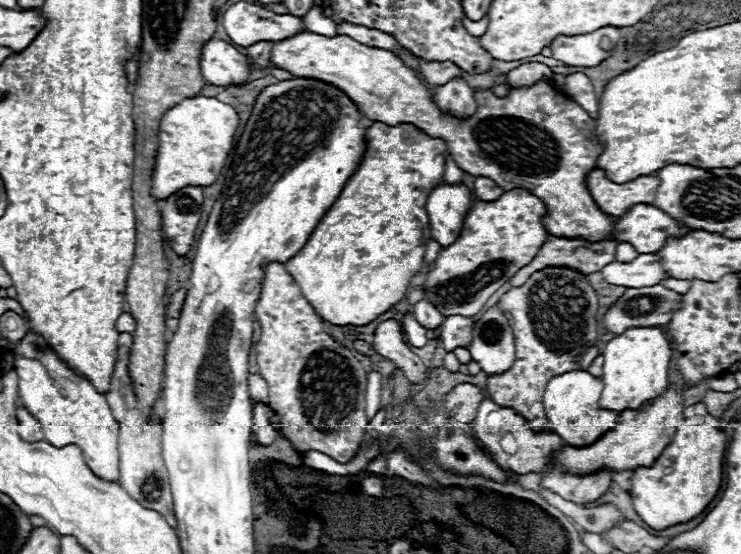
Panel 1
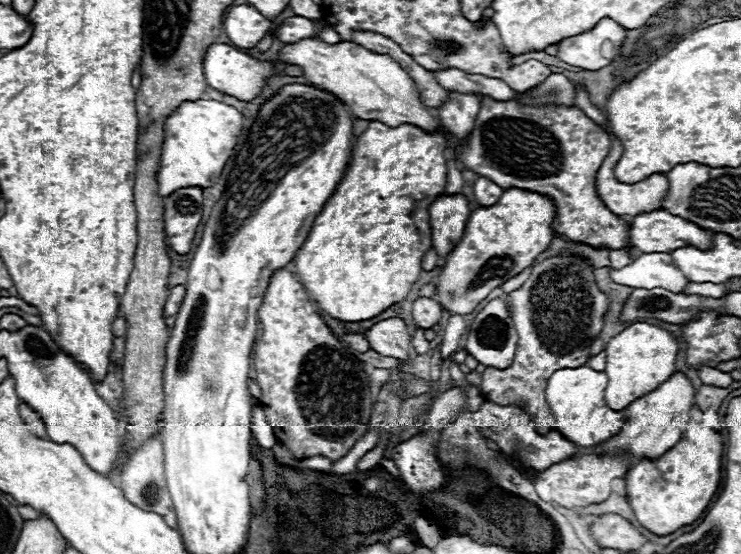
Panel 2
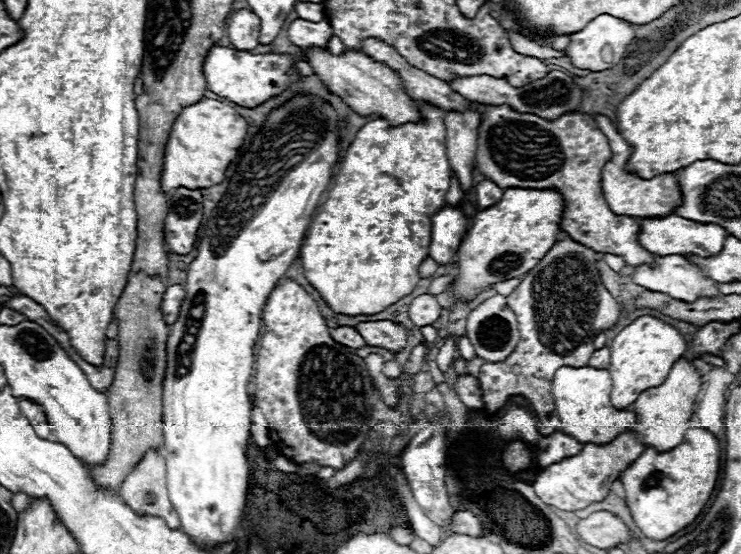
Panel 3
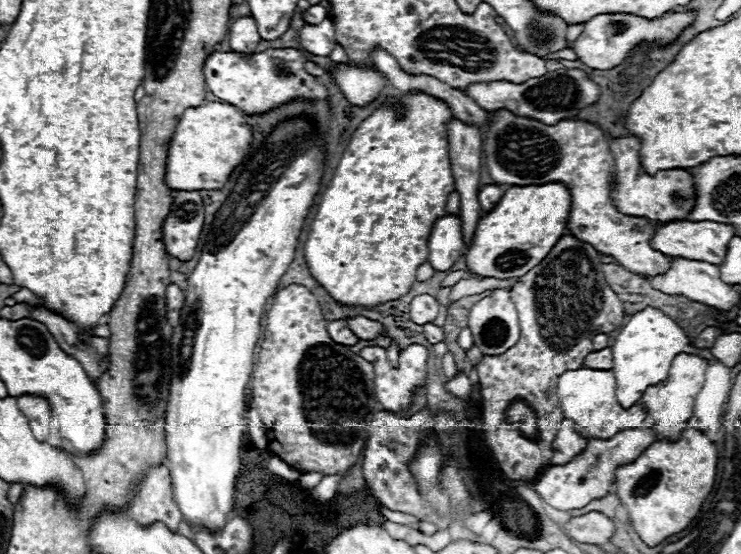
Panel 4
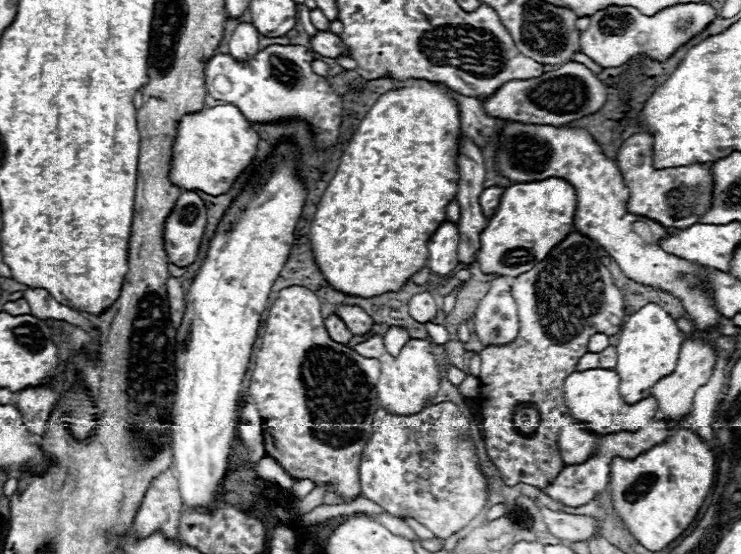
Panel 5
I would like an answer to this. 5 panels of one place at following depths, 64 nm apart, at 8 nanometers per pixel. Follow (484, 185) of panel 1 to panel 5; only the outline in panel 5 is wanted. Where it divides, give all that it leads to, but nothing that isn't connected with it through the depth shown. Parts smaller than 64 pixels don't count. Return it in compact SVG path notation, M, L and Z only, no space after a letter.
M490 186L490 188L482 190L482 194L480 194L480 206L482 206L484 216L492 216L494 214L494 210L500 204L502 192L504 192L504 188L500 188L500 186Z

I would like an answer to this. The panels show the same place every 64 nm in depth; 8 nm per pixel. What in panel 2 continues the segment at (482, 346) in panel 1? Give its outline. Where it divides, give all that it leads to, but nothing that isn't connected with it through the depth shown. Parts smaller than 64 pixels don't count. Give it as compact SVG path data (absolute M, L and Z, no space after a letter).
M496 298L484 306L484 310L474 318L474 322L468 326L468 336L464 348L486 368L498 368L504 370L512 364L514 352L518 344L518 334L514 328L514 322L506 310L506 304L502 298Z

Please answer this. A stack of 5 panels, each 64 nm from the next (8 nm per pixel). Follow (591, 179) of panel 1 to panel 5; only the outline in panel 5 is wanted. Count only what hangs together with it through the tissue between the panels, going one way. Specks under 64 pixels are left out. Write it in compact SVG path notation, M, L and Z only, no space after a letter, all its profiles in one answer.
M646 132L634 134L628 140L622 142L622 146L618 148L618 168L620 174L628 186L628 202L626 208L632 214L638 216L646 216L652 218L656 222L660 222L666 228L686 228L692 226L694 222L698 222L698 218L706 212L708 204L710 204L710 190L712 190L712 174L710 174L710 166L708 164L692 164L692 166L682 166L682 168L664 168L664 170L656 170L652 168L652 136Z

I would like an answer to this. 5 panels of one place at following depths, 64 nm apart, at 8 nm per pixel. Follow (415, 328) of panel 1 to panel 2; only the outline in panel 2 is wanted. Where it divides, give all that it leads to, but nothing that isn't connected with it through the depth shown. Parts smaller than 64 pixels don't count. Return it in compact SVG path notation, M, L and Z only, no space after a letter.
M416 327L416 329L417 331L411 338L411 343L414 349L422 354L422 352L429 350L429 341L424 337L424 330L422 328Z

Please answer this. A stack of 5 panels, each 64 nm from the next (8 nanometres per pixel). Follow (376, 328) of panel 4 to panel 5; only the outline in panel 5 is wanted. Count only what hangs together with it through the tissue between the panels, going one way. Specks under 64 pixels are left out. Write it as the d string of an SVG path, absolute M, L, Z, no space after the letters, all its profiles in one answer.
M342 306L338 310L338 316L344 320L346 328L356 336L366 336L372 332L374 320L358 306Z

